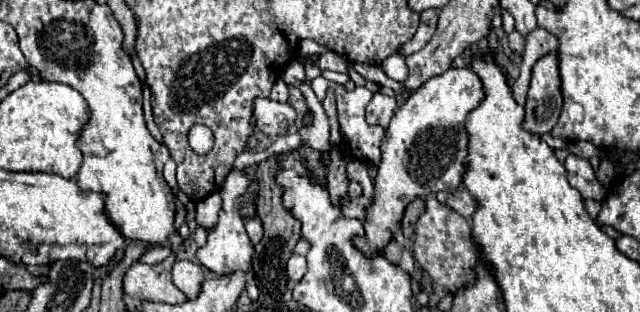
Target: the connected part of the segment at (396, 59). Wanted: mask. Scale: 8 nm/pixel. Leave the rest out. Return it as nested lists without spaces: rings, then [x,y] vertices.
[[[390,55],[384,63],[382,63],[382,71],[394,79],[394,81],[406,81],[408,79],[408,67],[404,63],[404,57],[402,55]]]

